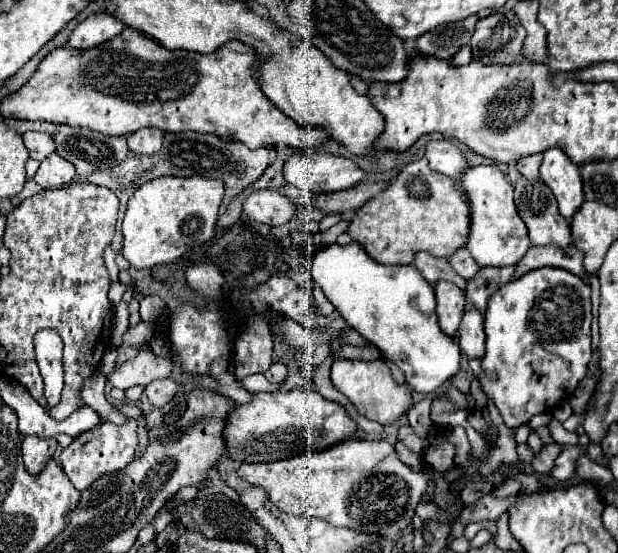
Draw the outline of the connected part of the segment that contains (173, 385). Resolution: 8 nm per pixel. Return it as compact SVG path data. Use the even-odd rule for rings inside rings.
M165 378L153 380L153 382L145 388L145 394L147 394L151 406L163 408L167 402L173 400L173 396L177 394L177 390L179 390L179 382L173 380L173 378Z

